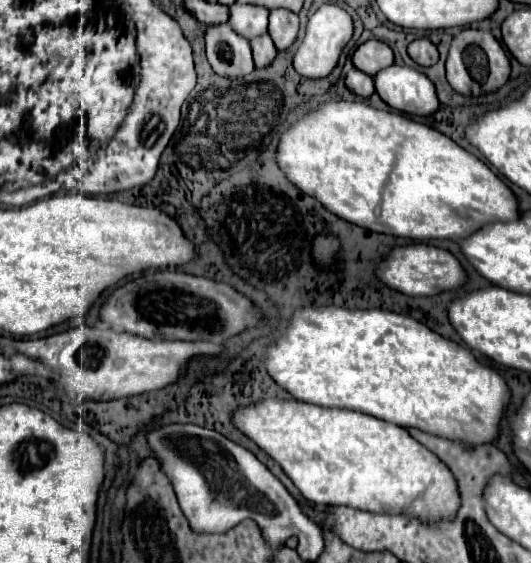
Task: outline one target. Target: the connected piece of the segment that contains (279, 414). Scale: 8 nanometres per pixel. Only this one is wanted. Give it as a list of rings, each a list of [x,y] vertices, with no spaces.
[[[298,400],[256,402],[254,406],[236,410],[234,424],[264,452],[268,452],[292,478],[302,496],[316,506],[350,506],[374,514],[410,514],[412,518],[420,518],[424,524],[452,520],[458,514],[460,494],[450,468],[396,424],[360,412],[322,408]]]

